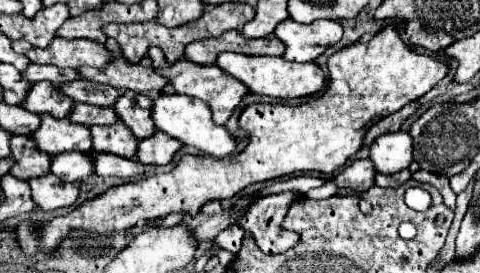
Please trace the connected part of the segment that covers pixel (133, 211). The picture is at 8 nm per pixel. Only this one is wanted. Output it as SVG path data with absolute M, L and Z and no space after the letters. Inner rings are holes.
M385 27L379 31L369 43L353 43L337 53L333 53L327 59L329 69L329 85L325 93L309 103L303 105L269 105L269 103L255 103L243 109L239 117L239 129L243 129L249 137L245 149L237 155L237 159L207 159L207 157L195 157L195 155L183 155L177 167L163 175L153 175L147 179L141 179L133 185L117 185L107 189L103 195L97 195L93 199L87 199L77 209L63 217L55 217L47 223L33 223L23 221L17 231L19 247L25 255L55 255L65 239L71 237L73 231L85 231L89 235L111 235L121 233L125 229L135 227L141 221L153 221L167 217L169 213L187 213L195 217L199 209L207 201L225 201L233 199L243 187L269 181L275 177L291 175L297 171L321 171L321 173L333 173L339 167L345 165L349 157L353 157L361 149L361 141L365 135L365 129L371 123L377 123L379 119L387 117L389 113L399 111L411 101L417 101L421 95L431 91L435 83L439 83L447 75L447 63L439 63L427 55L413 53L399 37L399 33L393 27Z

